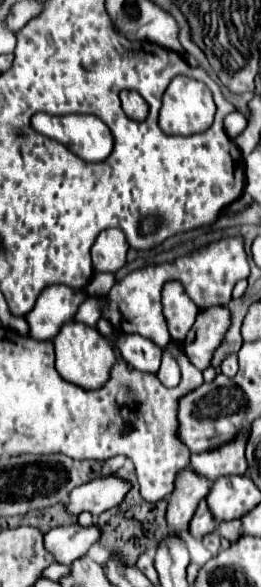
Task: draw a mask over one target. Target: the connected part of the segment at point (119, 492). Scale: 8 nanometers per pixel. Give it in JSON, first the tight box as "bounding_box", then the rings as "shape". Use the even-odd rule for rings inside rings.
{"bounding_box":[67,475,131,515],"shape":[[[117,475],[99,477],[71,491],[71,501],[67,505],[67,511],[73,515],[79,515],[81,511],[99,515],[105,509],[119,505],[119,501],[123,501],[123,497],[129,491],[131,491],[131,481],[127,479],[121,479]]]}

